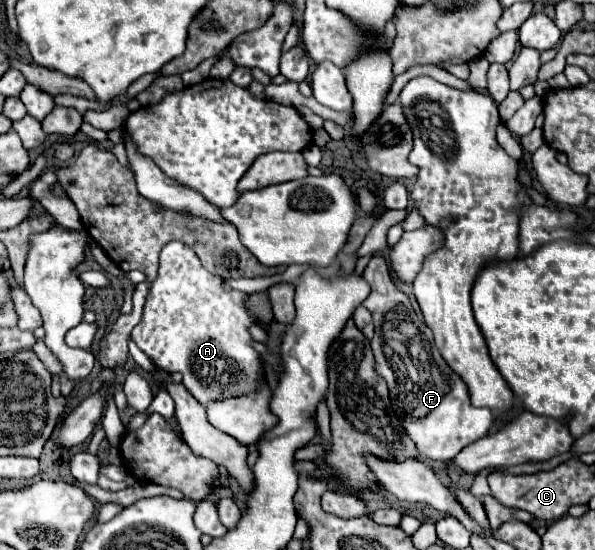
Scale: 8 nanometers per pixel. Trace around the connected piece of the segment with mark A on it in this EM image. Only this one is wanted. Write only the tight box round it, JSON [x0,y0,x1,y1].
[130,242,265,406]

